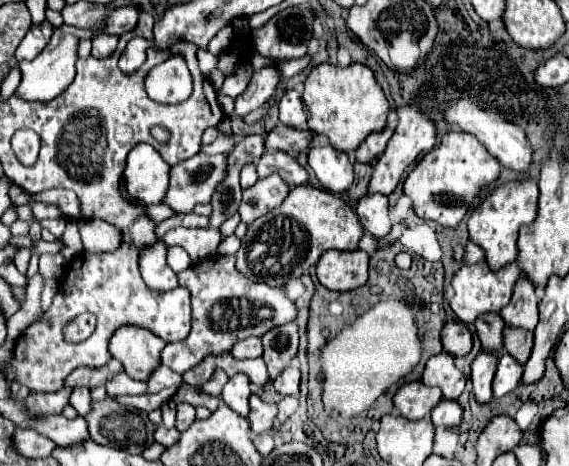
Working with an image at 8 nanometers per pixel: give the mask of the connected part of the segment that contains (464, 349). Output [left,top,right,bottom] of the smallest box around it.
[441,324,473,358]

